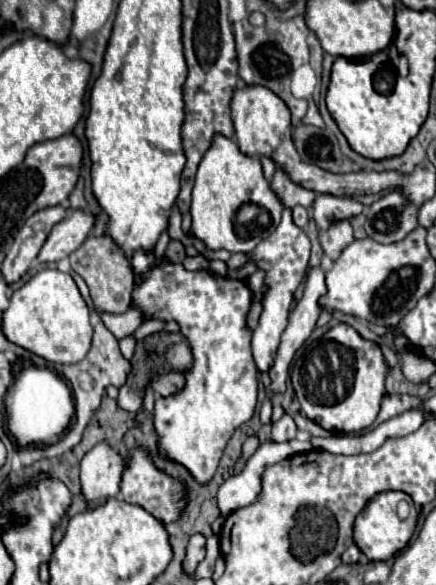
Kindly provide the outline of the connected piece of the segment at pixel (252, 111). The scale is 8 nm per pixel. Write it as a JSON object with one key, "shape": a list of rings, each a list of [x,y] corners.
{"shape":[[[247,86],[245,90],[235,90],[231,102],[231,116],[235,124],[237,146],[247,156],[267,156],[277,168],[281,168],[295,184],[301,184],[315,194],[331,194],[331,196],[361,196],[361,194],[377,194],[381,190],[393,190],[401,186],[403,176],[399,172],[351,172],[351,174],[329,174],[319,166],[307,164],[299,158],[293,140],[291,140],[291,118],[289,108],[281,98],[277,98],[269,88],[263,86]]]}

